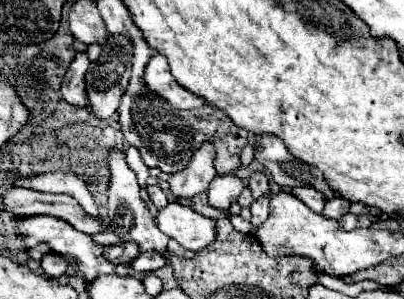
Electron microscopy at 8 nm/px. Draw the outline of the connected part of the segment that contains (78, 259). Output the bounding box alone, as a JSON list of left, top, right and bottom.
[17,216,115,282]

